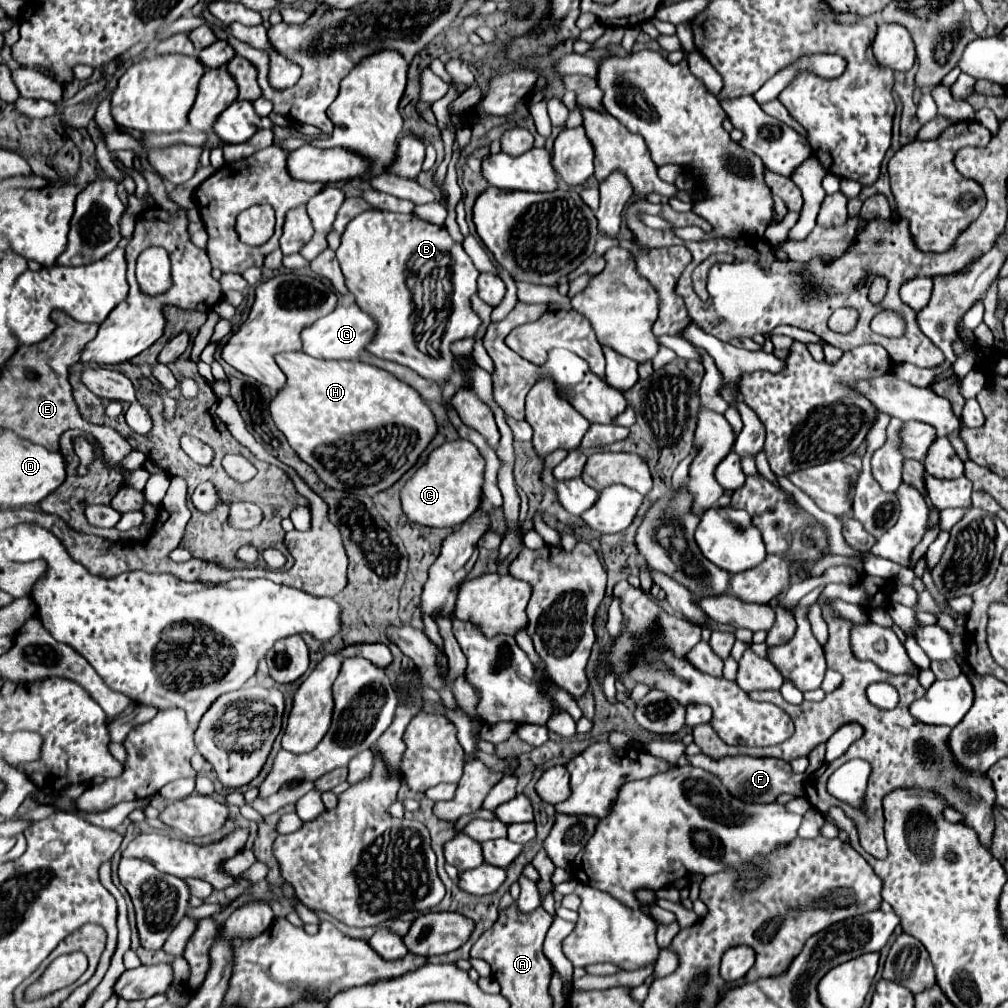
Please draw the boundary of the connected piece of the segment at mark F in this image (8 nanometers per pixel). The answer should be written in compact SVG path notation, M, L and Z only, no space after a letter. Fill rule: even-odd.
M695 755L695 757L687 757L691 765L701 767L709 773L713 773L715 777L719 777L719 781L727 787L727 791L743 801L743 803L775 803L779 795L783 793L795 793L797 785L799 785L799 795L803 795L803 775L793 773L791 765L781 761L781 759L771 759L771 757L749 757L749 755L737 755L737 757L723 757L723 759L713 759L709 755Z

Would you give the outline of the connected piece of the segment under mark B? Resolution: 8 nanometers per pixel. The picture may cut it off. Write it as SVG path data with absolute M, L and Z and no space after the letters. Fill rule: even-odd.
M371 209L363 215L357 215L347 225L345 233L341 235L337 259L345 275L349 293L355 297L355 303L363 311L367 311L377 323L375 335L367 345L367 351L379 359L405 365L435 383L449 381L455 375L449 345L455 339L473 337L479 327L479 317L469 305L471 295L477 291L479 271L475 269L465 249L449 237L447 229L427 223L413 213L403 215Z

